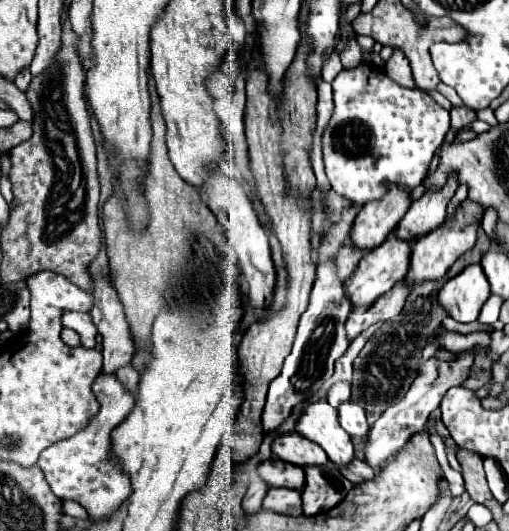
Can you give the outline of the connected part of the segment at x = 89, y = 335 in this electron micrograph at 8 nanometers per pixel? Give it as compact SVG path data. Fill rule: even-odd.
M64 311L62 313L62 327L68 327L68 329L74 329L80 337L82 337L82 345L84 347L94 347L96 343L96 327L90 319L88 313L80 313L80 311Z

